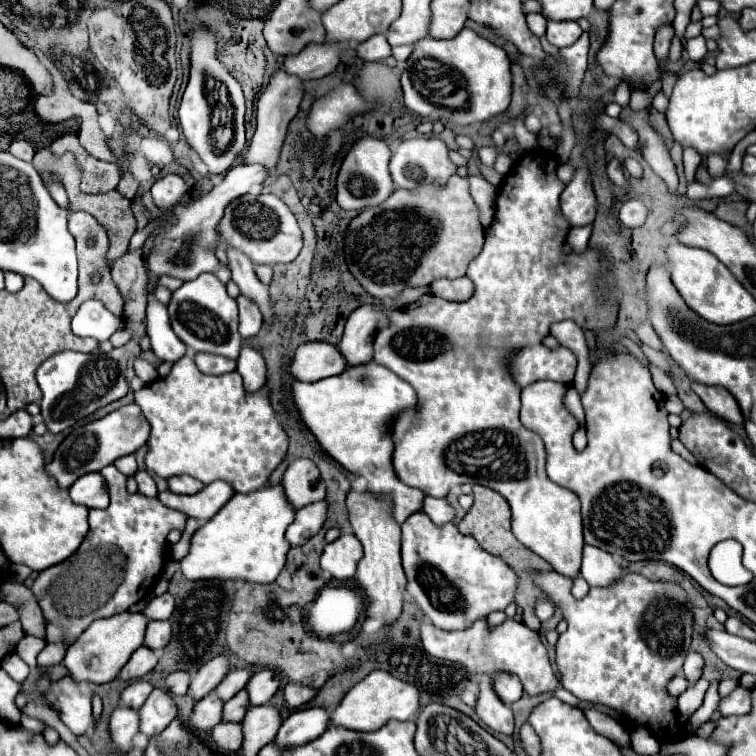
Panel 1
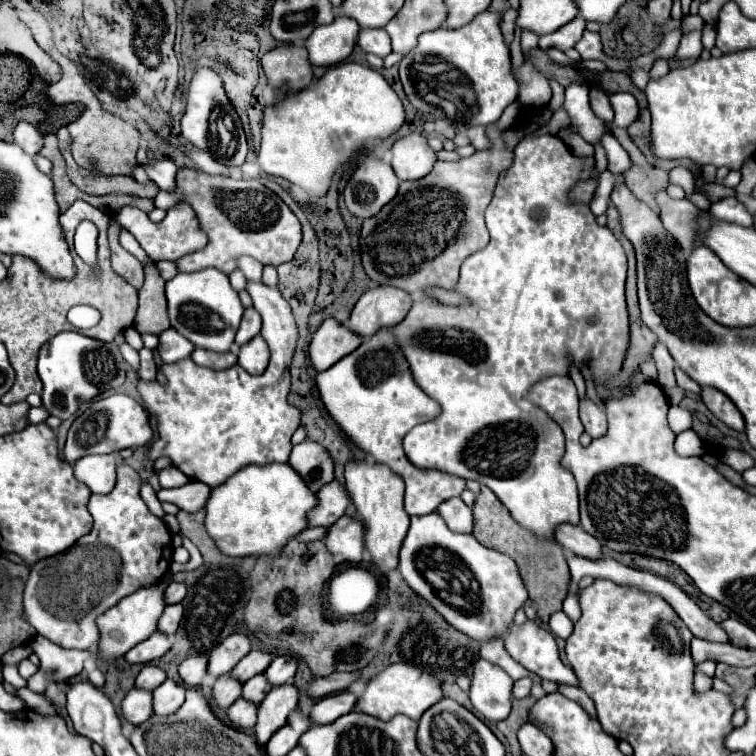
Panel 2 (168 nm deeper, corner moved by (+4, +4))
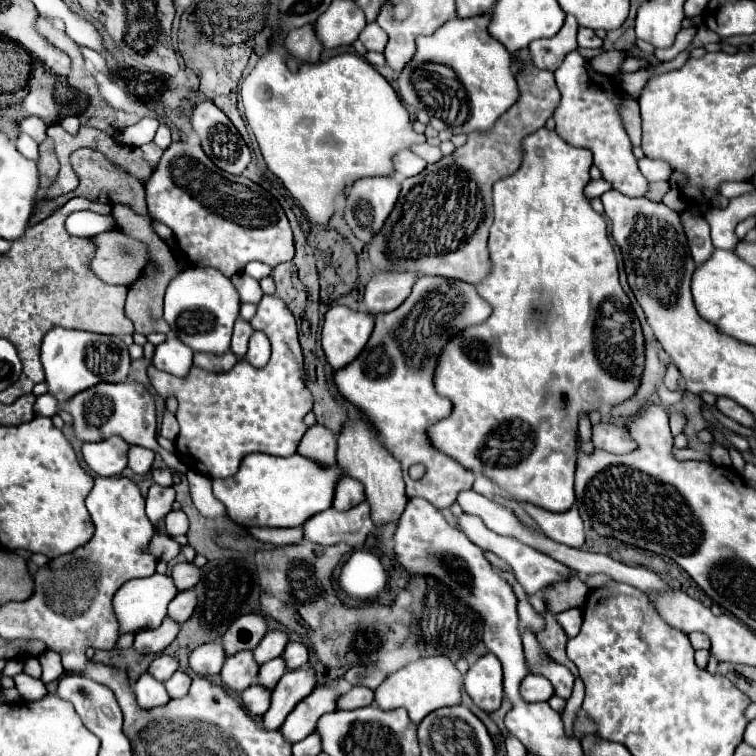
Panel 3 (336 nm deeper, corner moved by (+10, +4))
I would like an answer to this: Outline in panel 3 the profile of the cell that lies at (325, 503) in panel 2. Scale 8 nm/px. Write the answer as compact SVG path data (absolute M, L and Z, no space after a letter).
M343 477L337 485L333 507L339 511L347 511L349 507L353 507L361 501L365 501L365 487L353 477Z

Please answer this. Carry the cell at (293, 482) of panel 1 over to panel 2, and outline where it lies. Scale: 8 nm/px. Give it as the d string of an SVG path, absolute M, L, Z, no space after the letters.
M315 441L295 445L289 455L289 463L305 479L305 485L313 493L333 481L333 461L329 453Z

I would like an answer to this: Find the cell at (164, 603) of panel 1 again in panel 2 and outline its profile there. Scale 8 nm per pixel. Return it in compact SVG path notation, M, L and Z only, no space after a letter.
M171 581L169 587L165 589L165 603L167 603L167 605L175 605L175 603L179 603L179 601L183 599L185 593L187 593L187 589L183 587L183 583Z

